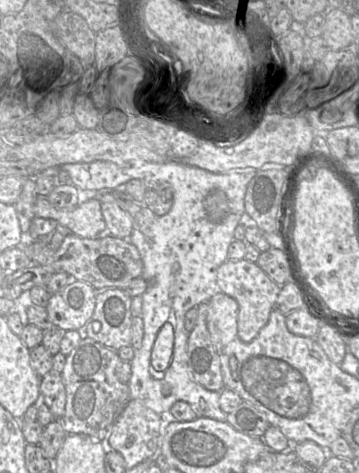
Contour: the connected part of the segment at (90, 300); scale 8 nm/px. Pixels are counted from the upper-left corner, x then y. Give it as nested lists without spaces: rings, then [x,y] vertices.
[[[71,279],[62,290],[50,296],[46,310],[53,325],[62,331],[84,330],[96,306],[97,289]]]

